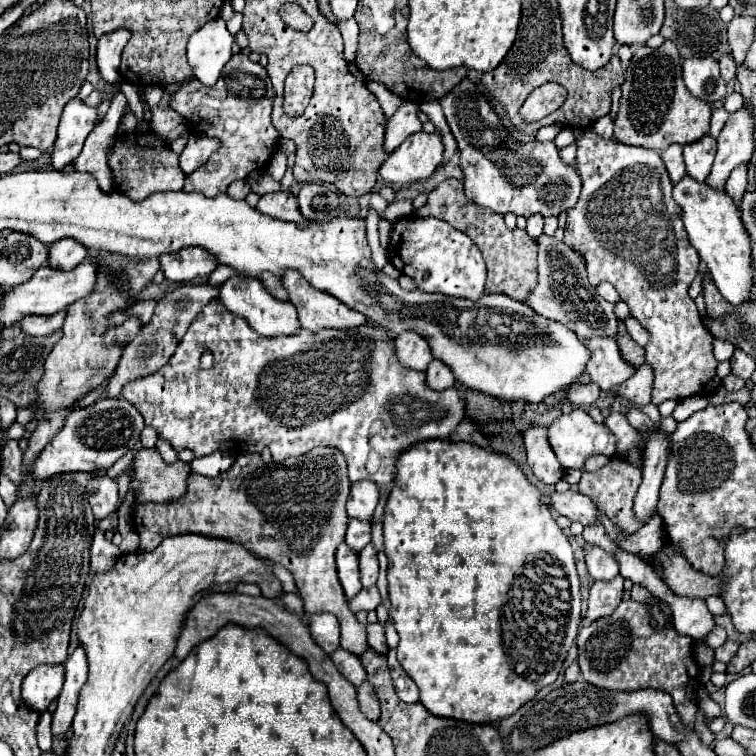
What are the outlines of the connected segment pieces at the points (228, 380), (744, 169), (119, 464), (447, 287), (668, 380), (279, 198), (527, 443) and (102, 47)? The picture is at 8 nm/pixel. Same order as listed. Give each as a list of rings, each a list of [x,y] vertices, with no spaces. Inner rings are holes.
[[[210,301],[192,321],[192,325],[188,327],[186,335],[182,337],[182,341],[178,343],[178,349],[174,351],[174,355],[170,357],[170,361],[158,369],[152,375],[146,377],[138,377],[130,383],[124,385],[122,389],[122,397],[126,401],[130,401],[144,417],[146,425],[152,425],[158,431],[160,439],[166,439],[176,451],[182,449],[190,449],[196,457],[206,457],[212,455],[214,451],[226,451],[226,453],[262,453],[262,449],[270,449],[272,453],[272,461],[274,463],[282,463],[288,457],[298,457],[298,455],[306,455],[310,449],[322,445],[322,447],[334,447],[338,451],[342,451],[342,455],[346,457],[346,465],[348,465],[348,477],[352,483],[356,481],[372,481],[378,487],[390,485],[394,481],[396,475],[396,459],[402,451],[410,449],[416,443],[428,441],[428,439],[448,439],[448,435],[456,429],[456,425],[464,419],[464,401],[458,397],[456,389],[446,389],[446,391],[430,391],[430,387],[426,385],[426,377],[420,371],[412,371],[400,365],[396,351],[394,351],[394,341],[386,335],[388,331],[380,331],[380,327],[372,327],[372,325],[364,325],[358,329],[322,329],[322,331],[308,331],[308,329],[300,329],[298,335],[294,337],[286,337],[286,335],[276,335],[276,337],[264,337],[258,335],[256,331],[250,329],[248,321],[240,315],[230,313],[222,301]],[[210,351],[214,357],[214,365],[210,371],[202,371],[198,367],[200,355]]]
[[[740,165],[738,169],[732,171],[732,175],[726,181],[726,193],[736,207],[740,207],[742,195],[746,193],[746,173],[748,173],[748,165]]]
[[[130,451],[123,457],[121,457],[110,469],[106,470],[104,473],[109,477],[118,477],[118,473],[124,473],[126,469],[130,469],[130,465],[132,465],[132,461],[134,461],[134,453]]]
[[[400,217],[392,223],[388,255],[392,265],[412,277],[426,293],[442,293],[450,297],[466,297],[476,301],[484,293],[486,265],[480,249],[462,231],[434,217]]]
[[[592,129],[584,131],[578,143],[578,173],[582,177],[582,195],[574,209],[568,211],[568,221],[564,227],[564,243],[578,251],[586,259],[588,281],[596,287],[600,281],[610,281],[620,299],[630,307],[630,315],[650,333],[650,343],[646,345],[646,363],[654,371],[652,403],[674,399],[680,401],[690,395],[700,395],[712,391],[716,385],[716,357],[712,353],[714,337],[702,325],[702,317],[696,303],[688,295],[688,287],[694,281],[700,265],[696,249],[690,247],[682,219],[670,215],[666,205],[676,205],[672,199],[672,181],[664,169],[658,151],[630,147],[618,143],[616,139],[602,139]]]
[[[280,191],[280,193],[268,193],[262,195],[256,209],[264,215],[270,215],[274,219],[282,219],[282,221],[292,221],[296,225],[313,225],[314,222],[306,221],[302,217],[302,213],[298,213],[298,203],[296,197],[288,191]]]
[[[530,427],[524,433],[524,447],[534,477],[546,485],[556,485],[564,475],[564,467],[554,457],[554,451],[550,451],[546,427]]]
[[[114,29],[112,33],[106,33],[100,41],[98,41],[98,69],[100,75],[108,81],[108,83],[118,83],[120,81],[120,73],[118,73],[118,65],[120,65],[120,55],[122,49],[126,47],[128,39],[130,39],[130,29]]]

